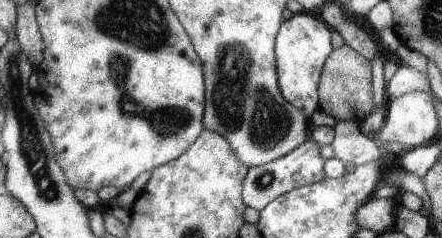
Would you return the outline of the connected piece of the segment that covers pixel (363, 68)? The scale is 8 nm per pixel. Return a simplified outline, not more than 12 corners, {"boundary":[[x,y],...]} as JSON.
{"boundary":[[348,43],[318,84],[320,110],[363,122],[373,111],[371,63]]}

